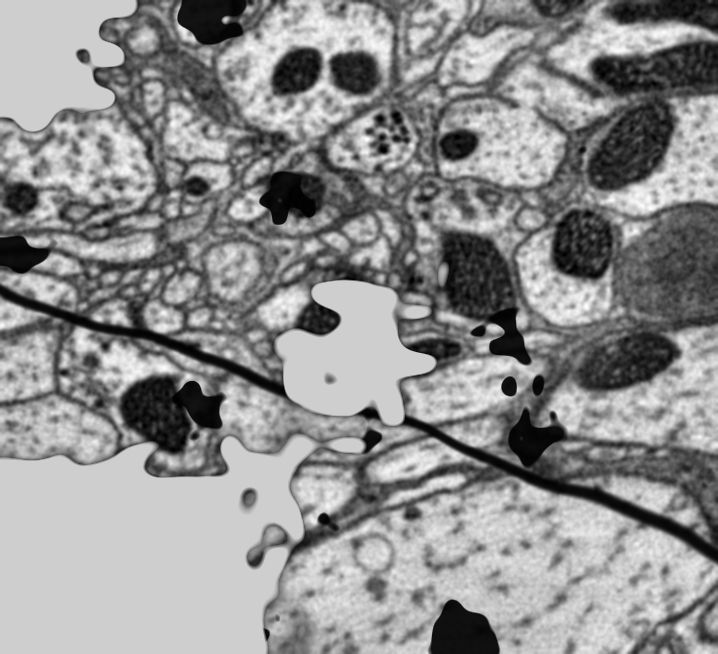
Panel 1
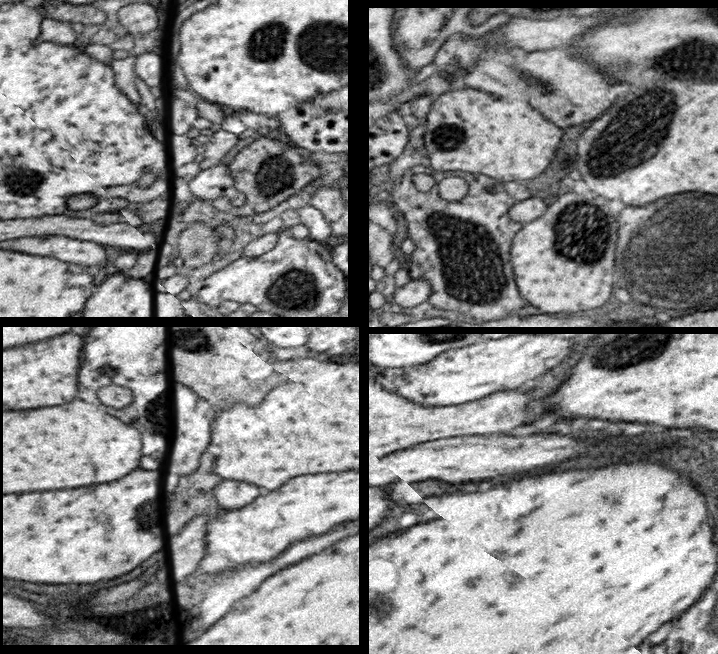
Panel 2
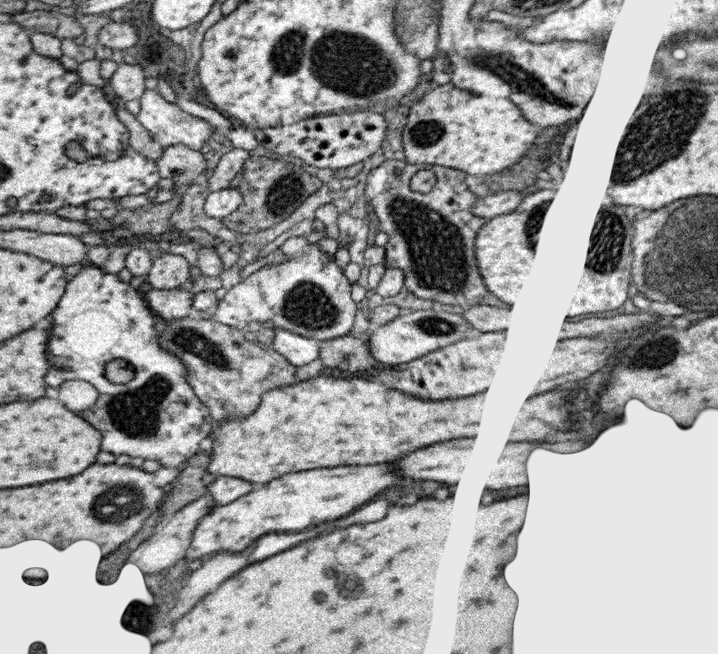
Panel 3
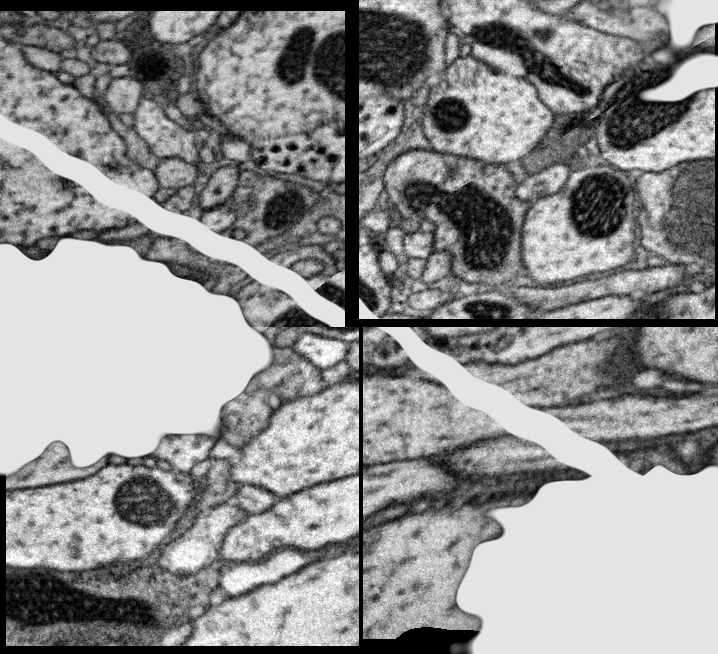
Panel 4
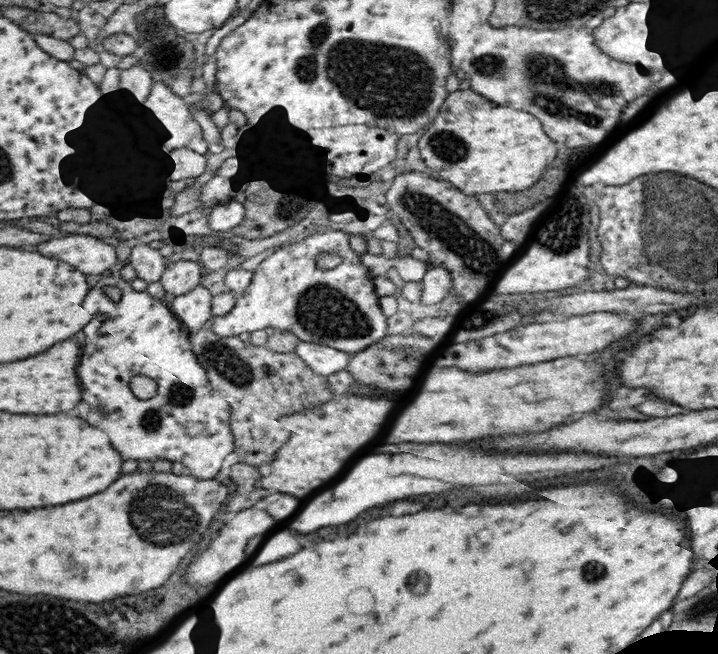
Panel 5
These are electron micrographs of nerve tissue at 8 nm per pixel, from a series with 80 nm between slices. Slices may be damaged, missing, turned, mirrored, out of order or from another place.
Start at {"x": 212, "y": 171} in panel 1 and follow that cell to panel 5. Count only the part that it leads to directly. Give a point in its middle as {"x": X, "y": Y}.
{"x": 183, "y": 163}

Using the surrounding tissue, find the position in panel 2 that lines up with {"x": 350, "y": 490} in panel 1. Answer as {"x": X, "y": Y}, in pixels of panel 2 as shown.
{"x": 349, "y": 499}

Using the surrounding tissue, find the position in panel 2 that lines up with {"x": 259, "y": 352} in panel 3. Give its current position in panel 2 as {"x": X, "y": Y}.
{"x": 247, "y": 335}

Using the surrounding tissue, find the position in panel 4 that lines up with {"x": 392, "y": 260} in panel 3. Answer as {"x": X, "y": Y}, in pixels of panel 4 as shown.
{"x": 437, "y": 249}

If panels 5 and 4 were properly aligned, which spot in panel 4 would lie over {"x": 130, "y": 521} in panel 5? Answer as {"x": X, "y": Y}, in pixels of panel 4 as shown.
{"x": 115, "y": 501}

